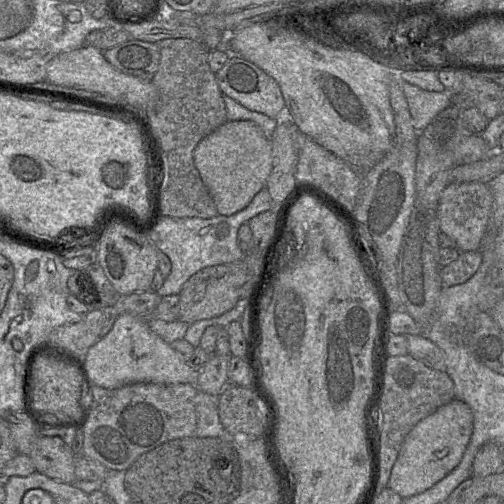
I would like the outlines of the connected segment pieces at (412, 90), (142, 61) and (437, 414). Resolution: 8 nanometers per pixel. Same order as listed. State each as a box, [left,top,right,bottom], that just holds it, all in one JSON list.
[[402,82,454,133],[103,39,160,80],[388,398,473,499]]

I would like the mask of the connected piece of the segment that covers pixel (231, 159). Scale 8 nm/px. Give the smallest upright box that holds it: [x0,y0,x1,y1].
[194,121,272,216]

